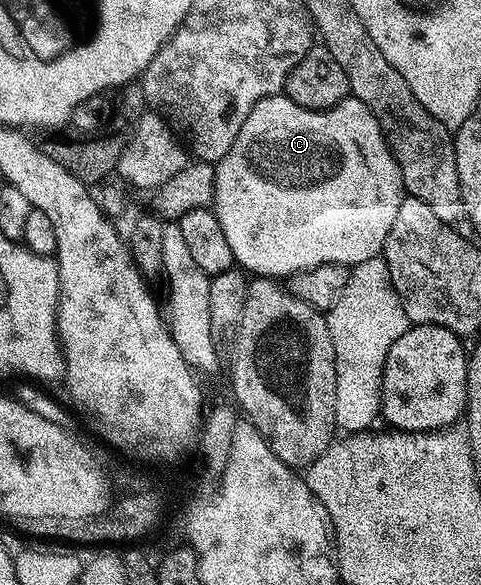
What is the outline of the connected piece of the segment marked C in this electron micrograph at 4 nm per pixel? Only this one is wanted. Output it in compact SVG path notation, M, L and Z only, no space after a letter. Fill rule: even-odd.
M276 92L270 97L259 99L259 103L251 107L251 115L243 119L243 127L235 131L235 139L231 139L231 143L227 145L227 151L223 151L221 158L215 162L215 199L211 208L217 214L219 227L223 231L223 236L227 238L231 251L235 251L238 266L242 270L245 268L247 272L254 273L257 279L269 279L265 277L280 279L292 273L307 271L311 267L319 267L323 263L352 267L359 263L367 263L367 259L382 256L389 243L391 227L395 227L395 219L399 219L399 211L405 206L406 200L403 175L399 175L399 163L395 163L383 139L383 131L379 131L379 119L375 119L375 111L371 111L367 103L351 95L346 101L339 103L339 107L316 113L299 107L295 99Z

